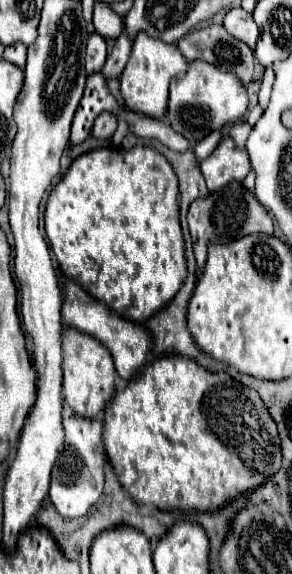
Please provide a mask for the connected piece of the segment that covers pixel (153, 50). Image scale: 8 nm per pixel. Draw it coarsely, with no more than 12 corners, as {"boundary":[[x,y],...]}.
{"boundary":[[137,33],[121,75],[125,109],[165,119],[177,45]]}

